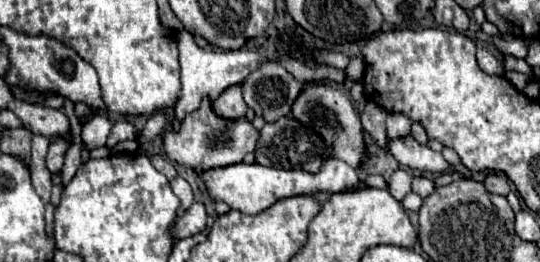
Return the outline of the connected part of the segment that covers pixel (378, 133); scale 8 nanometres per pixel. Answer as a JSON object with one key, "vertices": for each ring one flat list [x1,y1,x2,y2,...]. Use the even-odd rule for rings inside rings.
{"vertices":[[370,101,366,105,366,111,360,115,364,131,376,141,376,145,380,149,388,149,388,137,386,137,386,125,384,125,386,115,388,115,388,111,384,111,382,107,378,107]]}

